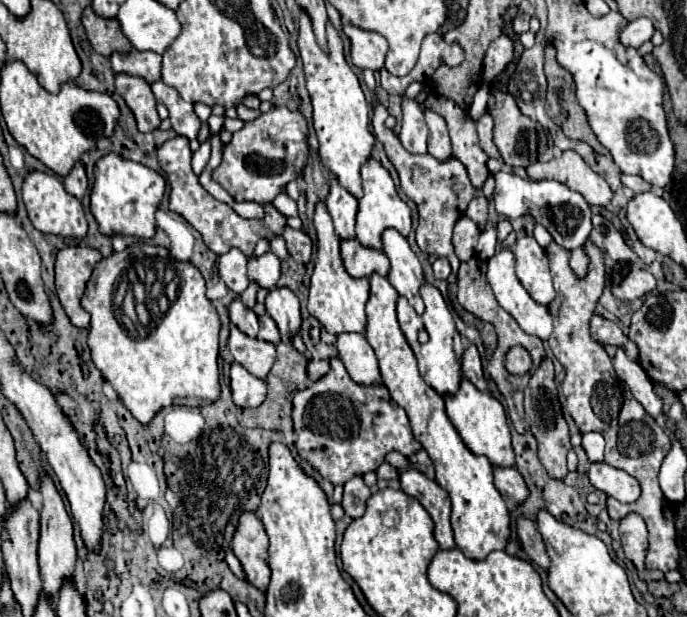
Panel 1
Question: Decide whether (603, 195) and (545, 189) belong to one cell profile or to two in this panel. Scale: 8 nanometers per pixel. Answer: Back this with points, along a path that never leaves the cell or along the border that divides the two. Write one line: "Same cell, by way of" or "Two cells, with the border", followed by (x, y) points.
Two cells, with the border (529, 179), (561, 182), (570, 190), (579, 192), (591, 206)

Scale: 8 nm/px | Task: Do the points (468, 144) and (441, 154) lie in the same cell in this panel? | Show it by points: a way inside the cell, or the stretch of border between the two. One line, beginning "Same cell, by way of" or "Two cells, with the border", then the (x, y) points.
Two cells, with the border (425, 109), (433, 110), (434, 112), (436, 112), (436, 114), (440, 114), (440, 116), (444, 118), (444, 120), (446, 121), (452, 145), (453, 157)

